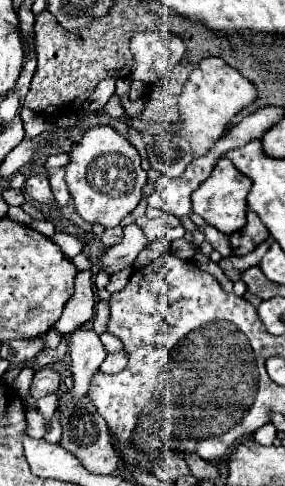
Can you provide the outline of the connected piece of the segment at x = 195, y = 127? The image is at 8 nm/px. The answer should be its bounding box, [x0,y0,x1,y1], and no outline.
[179,57,257,157]

